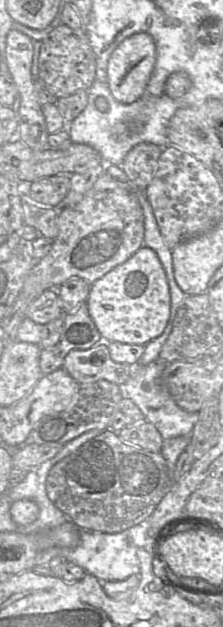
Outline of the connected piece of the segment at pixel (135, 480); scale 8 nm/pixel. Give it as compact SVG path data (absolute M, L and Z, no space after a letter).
M111 429L55 464L46 480L49 499L77 528L104 533L119 533L147 520L168 488L162 454L129 444Z

